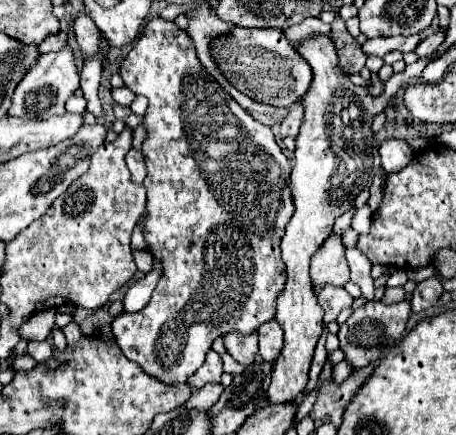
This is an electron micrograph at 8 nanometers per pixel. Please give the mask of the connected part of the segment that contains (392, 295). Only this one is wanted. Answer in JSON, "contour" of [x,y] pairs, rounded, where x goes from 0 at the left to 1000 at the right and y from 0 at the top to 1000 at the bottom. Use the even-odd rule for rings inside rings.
{"contour":[[[862,660],[862,664],[849,664],[849,669],[844,669],[844,678],[836,683],[836,697],[840,697],[840,701],[862,701],[862,697],[884,692],[884,683],[888,683],[884,660]]]}

